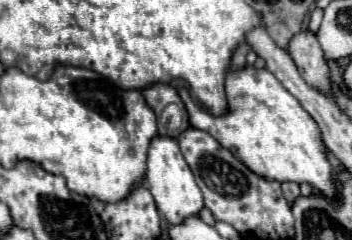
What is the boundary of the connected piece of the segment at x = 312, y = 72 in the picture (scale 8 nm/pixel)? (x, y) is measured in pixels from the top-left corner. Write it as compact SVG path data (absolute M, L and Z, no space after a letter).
M299 32L291 38L287 52L293 58L293 62L297 64L303 80L309 86L315 86L319 92L327 94L329 84L331 84L329 66L323 58L323 50L321 50L317 38L309 32Z

